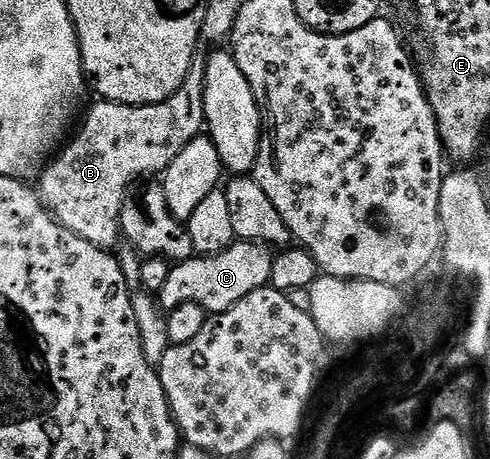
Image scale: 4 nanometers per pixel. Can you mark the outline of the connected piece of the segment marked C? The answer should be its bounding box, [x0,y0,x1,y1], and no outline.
[159,241,274,315]

